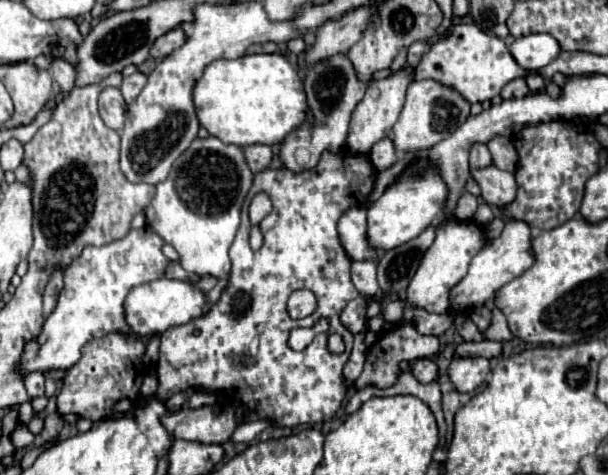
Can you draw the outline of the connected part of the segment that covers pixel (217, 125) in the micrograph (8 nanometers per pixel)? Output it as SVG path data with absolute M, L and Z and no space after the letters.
M251 54L235 60L211 62L197 82L197 88L193 88L193 102L201 124L209 130L211 136L223 140L225 144L235 144L241 148L251 144L283 144L285 136L299 128L307 118L307 96L303 80L281 54Z

